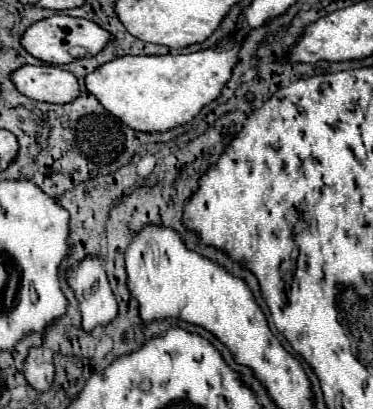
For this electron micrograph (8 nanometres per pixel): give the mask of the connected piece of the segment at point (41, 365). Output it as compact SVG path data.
M42 348L30 350L26 364L24 364L24 376L36 392L50 390L50 386L54 382L54 364L46 362Z

